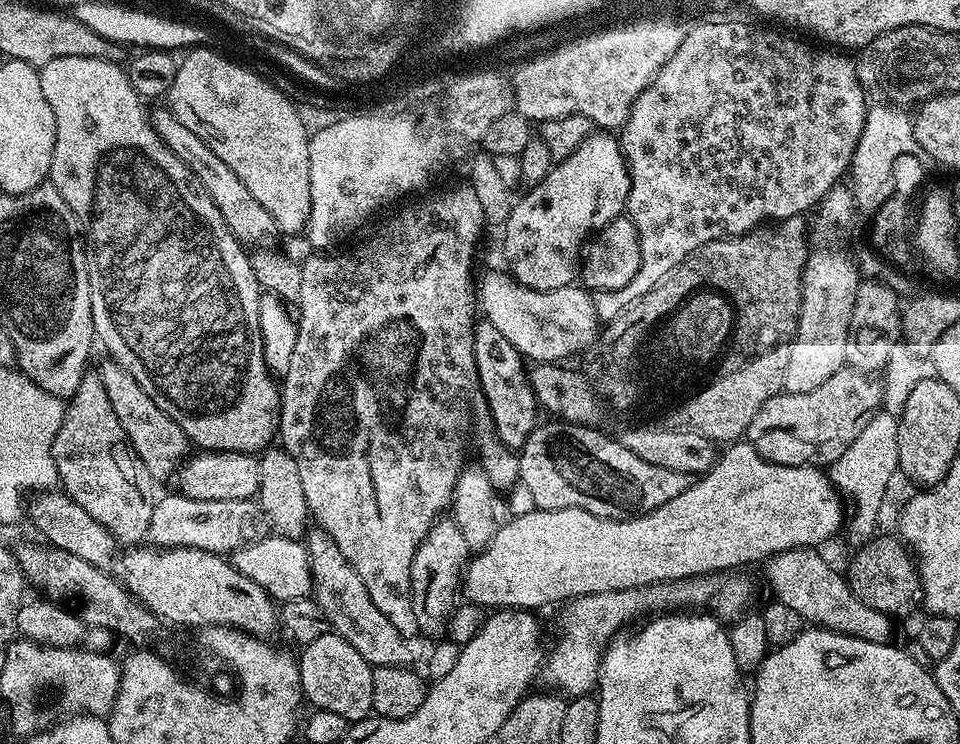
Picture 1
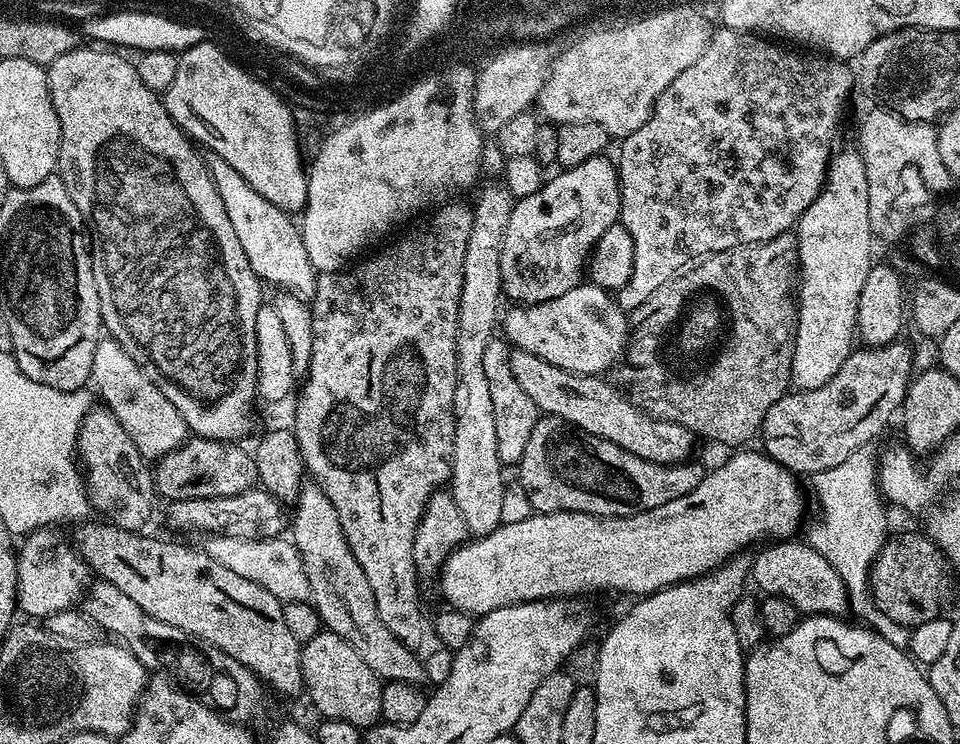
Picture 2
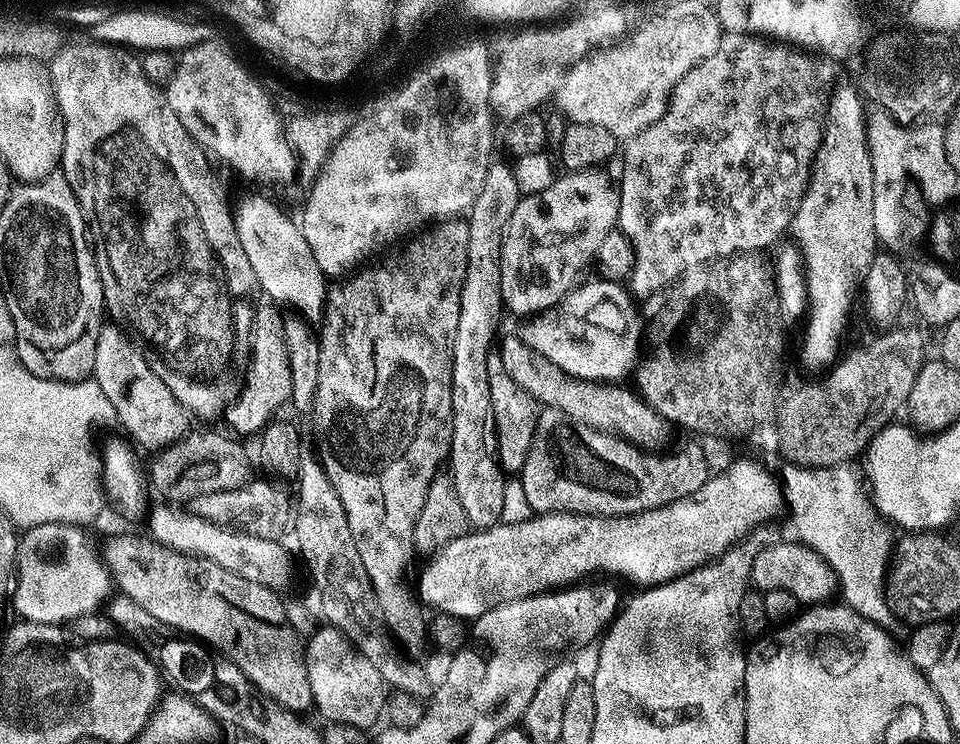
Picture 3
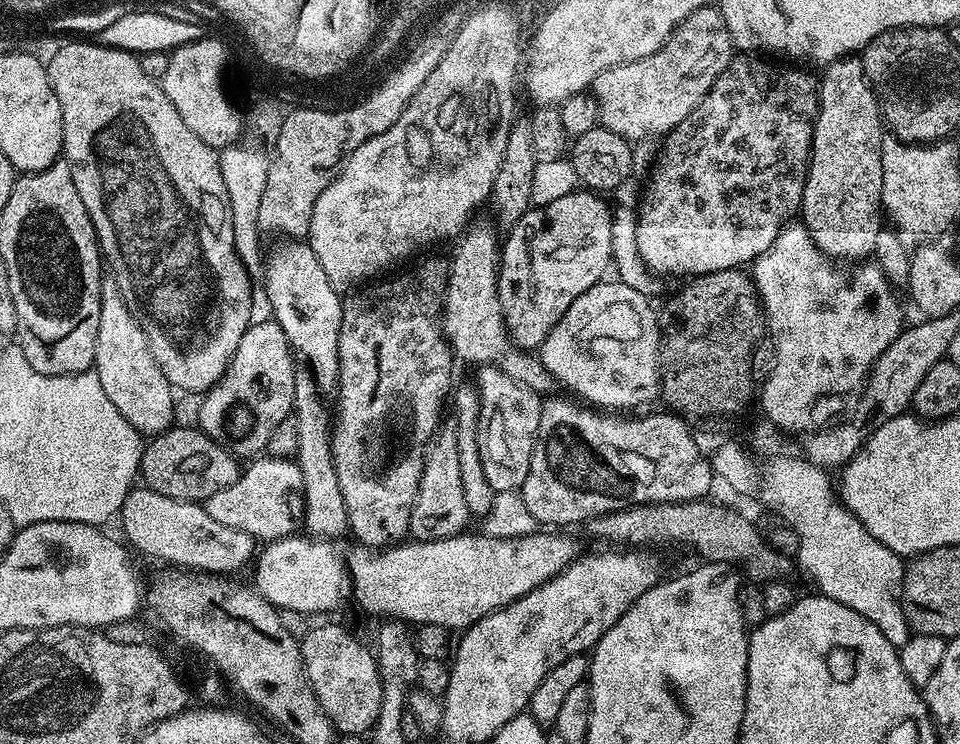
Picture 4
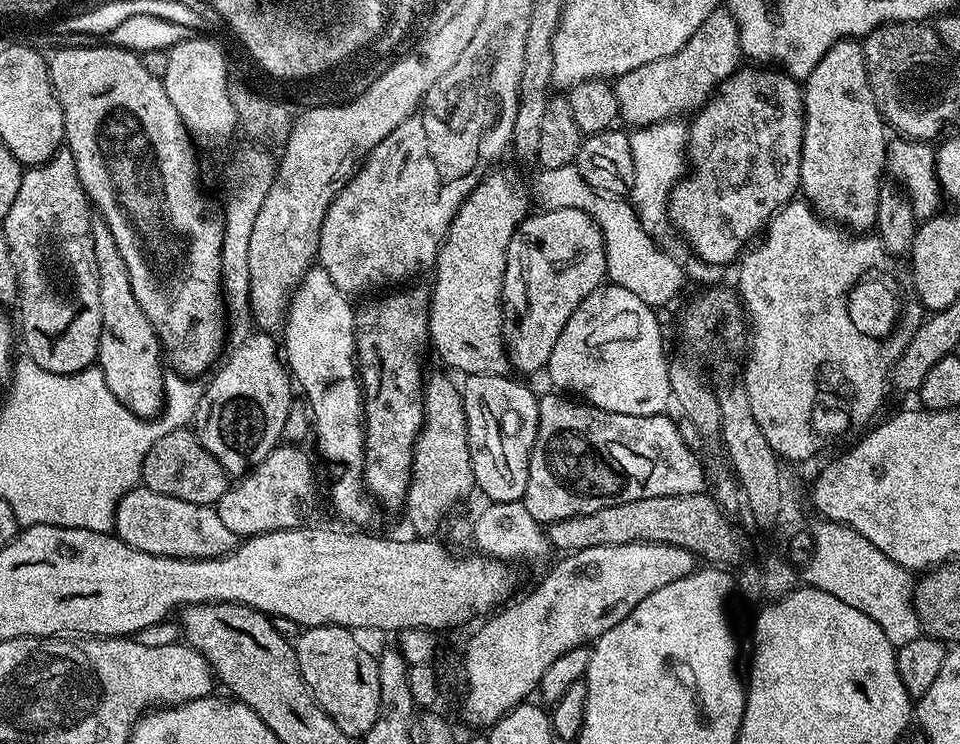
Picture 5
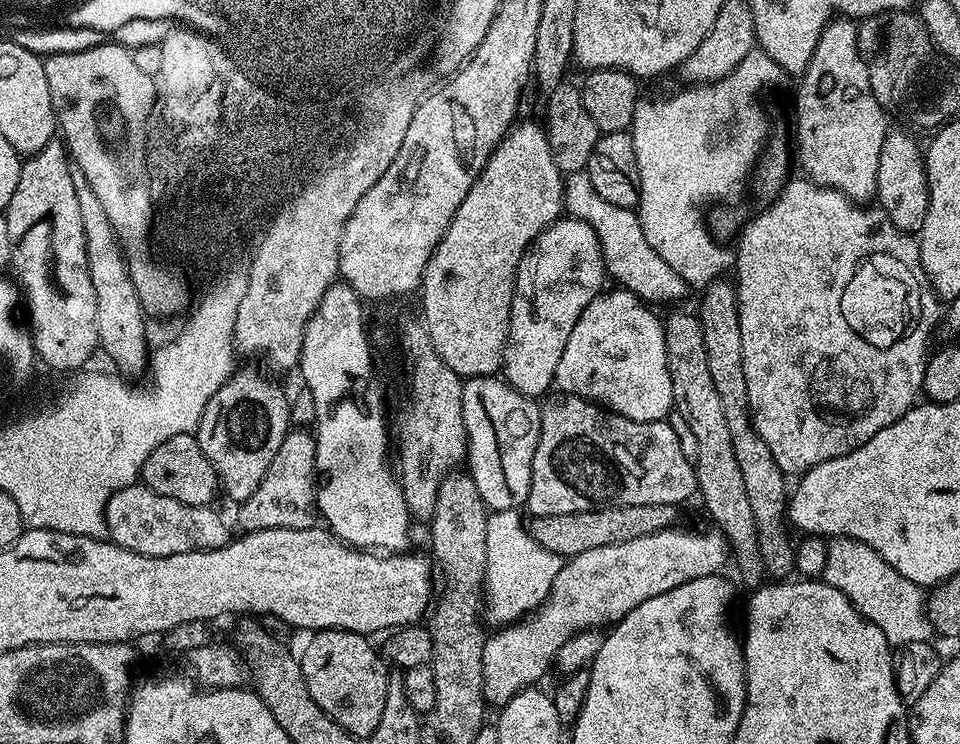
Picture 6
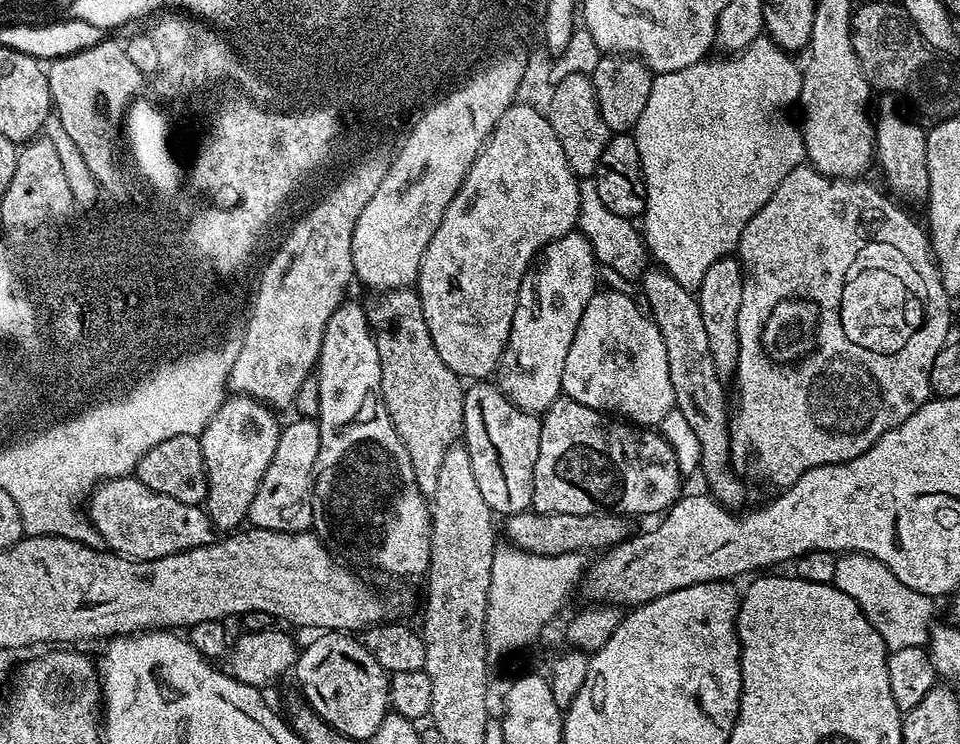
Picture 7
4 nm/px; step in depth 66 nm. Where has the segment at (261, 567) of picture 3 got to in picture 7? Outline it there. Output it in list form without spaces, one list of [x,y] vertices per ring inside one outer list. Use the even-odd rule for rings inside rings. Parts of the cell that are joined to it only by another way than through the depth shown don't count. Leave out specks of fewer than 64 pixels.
[[[123,476],[117,480],[106,480],[97,484],[96,489],[86,500],[86,515],[92,524],[102,534],[105,545],[111,551],[134,560],[157,560],[170,554],[178,554],[186,550],[194,550],[212,543],[214,529],[212,520],[201,505],[178,502],[166,494],[158,494],[132,476]]]

